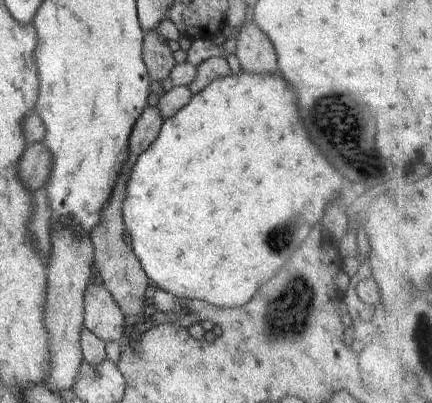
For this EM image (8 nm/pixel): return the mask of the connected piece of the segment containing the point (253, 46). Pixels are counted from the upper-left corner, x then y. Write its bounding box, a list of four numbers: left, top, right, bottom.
[234,21,281,75]

